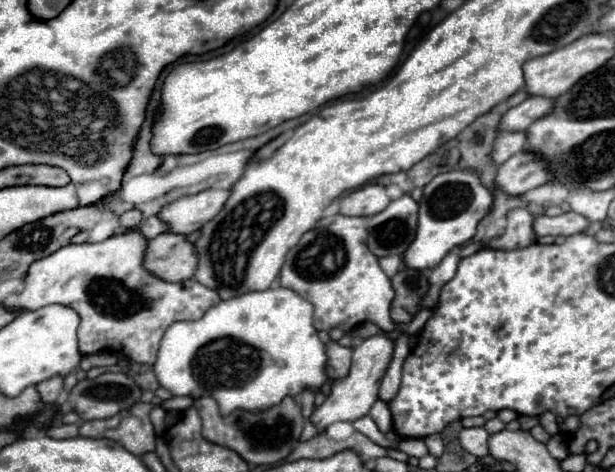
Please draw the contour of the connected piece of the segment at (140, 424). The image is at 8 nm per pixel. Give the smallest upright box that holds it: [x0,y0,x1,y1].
[81,402,155,456]

